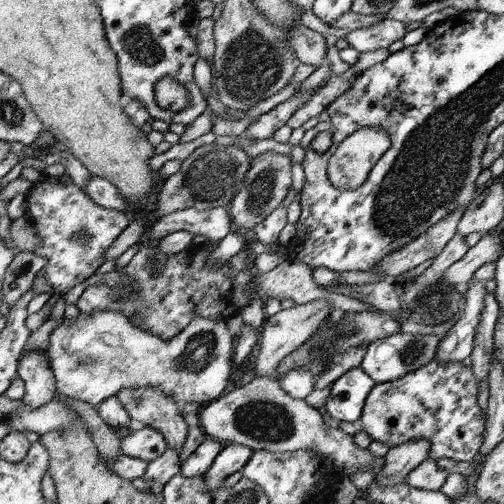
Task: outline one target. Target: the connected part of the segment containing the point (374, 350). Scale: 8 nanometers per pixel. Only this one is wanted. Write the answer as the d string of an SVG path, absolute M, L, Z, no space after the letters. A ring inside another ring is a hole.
M399 331L382 340L376 340L368 345L360 367L376 384L393 382L408 372L416 372L416 368L426 366L437 356L440 338L436 334L404 334Z

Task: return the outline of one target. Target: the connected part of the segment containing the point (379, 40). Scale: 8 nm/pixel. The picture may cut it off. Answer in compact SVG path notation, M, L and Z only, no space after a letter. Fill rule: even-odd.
M382 20L368 28L350 31L344 39L350 47L364 53L382 48L393 49L398 42L402 41L406 32L406 26L402 22Z

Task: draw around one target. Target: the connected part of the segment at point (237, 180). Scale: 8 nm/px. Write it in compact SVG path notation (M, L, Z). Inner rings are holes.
M204 144L196 148L186 160L180 164L180 170L170 176L162 186L156 202L158 216L167 216L176 211L188 208L199 210L225 208L228 210L232 198L240 191L245 176L251 167L251 158L239 146L228 147L213 144Z

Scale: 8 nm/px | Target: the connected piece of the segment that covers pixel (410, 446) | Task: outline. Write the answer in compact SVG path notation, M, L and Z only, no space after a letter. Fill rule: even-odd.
M410 440L396 448L389 448L382 470L375 477L377 485L396 486L404 483L404 476L428 459L430 444L426 440Z

